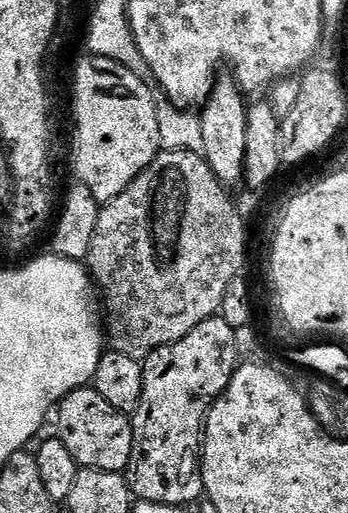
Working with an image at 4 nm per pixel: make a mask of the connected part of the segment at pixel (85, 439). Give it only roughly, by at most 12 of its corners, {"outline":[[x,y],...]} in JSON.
{"outline":[[94,386],[57,404],[76,467],[126,472],[133,429]]}

